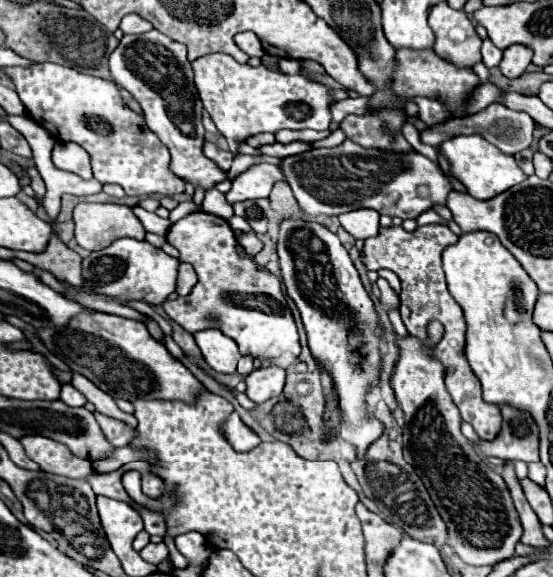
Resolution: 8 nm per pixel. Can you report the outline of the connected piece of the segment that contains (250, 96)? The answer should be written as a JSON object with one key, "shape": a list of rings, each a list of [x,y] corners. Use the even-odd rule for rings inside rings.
{"shape":[[[210,53],[204,57],[198,57],[192,61],[194,71],[194,83],[198,89],[198,95],[204,103],[204,109],[210,113],[212,121],[218,125],[218,131],[228,139],[230,151],[236,155],[238,141],[244,141],[250,135],[256,133],[276,133],[280,129],[316,129],[324,131],[330,125],[330,111],[328,105],[332,99],[328,97],[328,87],[320,83],[312,83],[302,75],[284,75],[276,71],[268,71],[264,65],[252,67],[252,65],[240,65],[226,53]]]}

